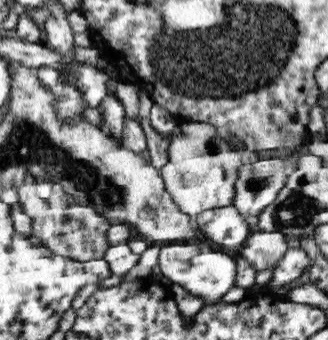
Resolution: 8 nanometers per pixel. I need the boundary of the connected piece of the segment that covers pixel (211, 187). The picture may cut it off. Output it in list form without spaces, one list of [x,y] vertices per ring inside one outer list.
[[[176,135],[167,150],[169,159],[159,168],[165,191],[192,218],[204,210],[233,204],[236,169],[242,164],[241,153],[234,152],[222,136],[188,137]]]

